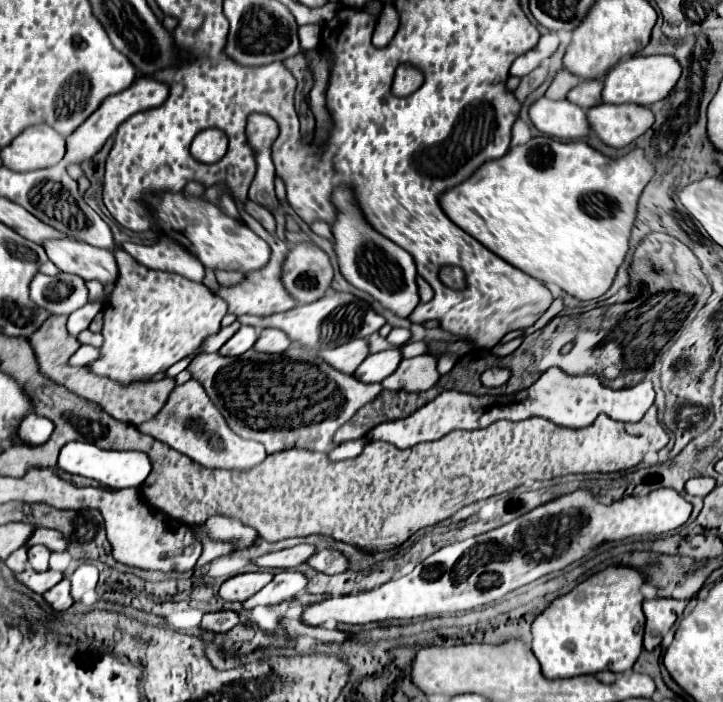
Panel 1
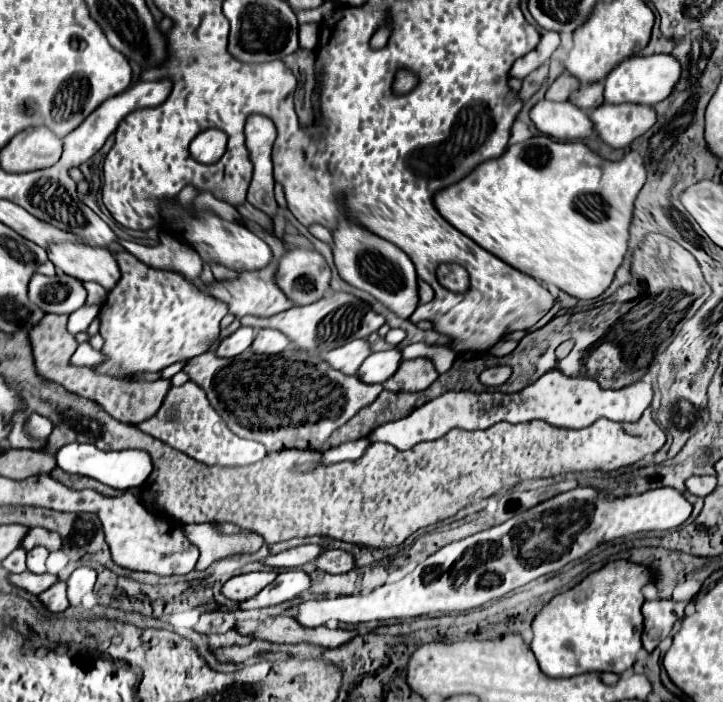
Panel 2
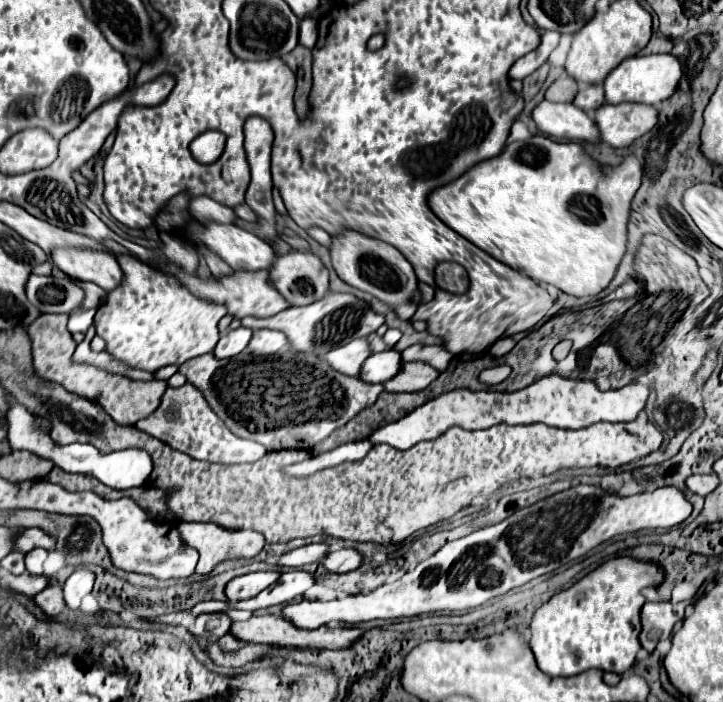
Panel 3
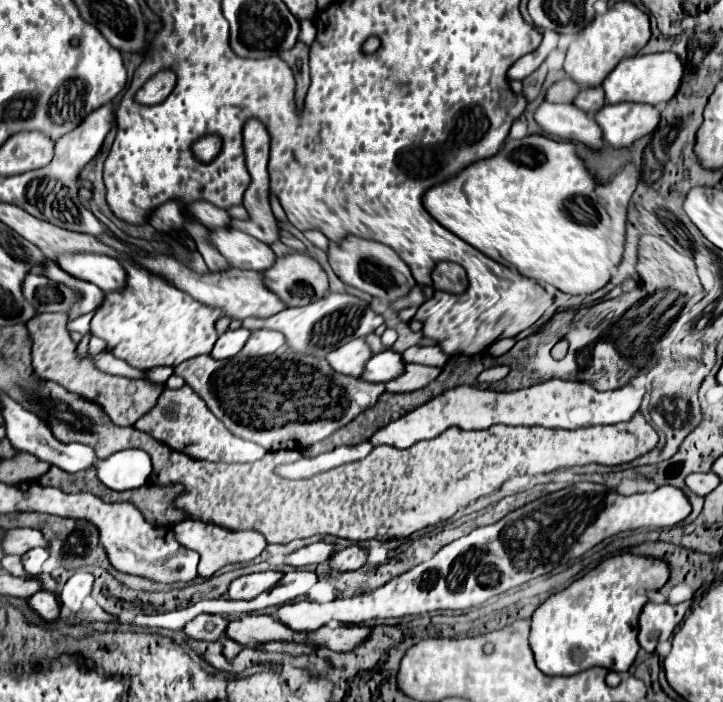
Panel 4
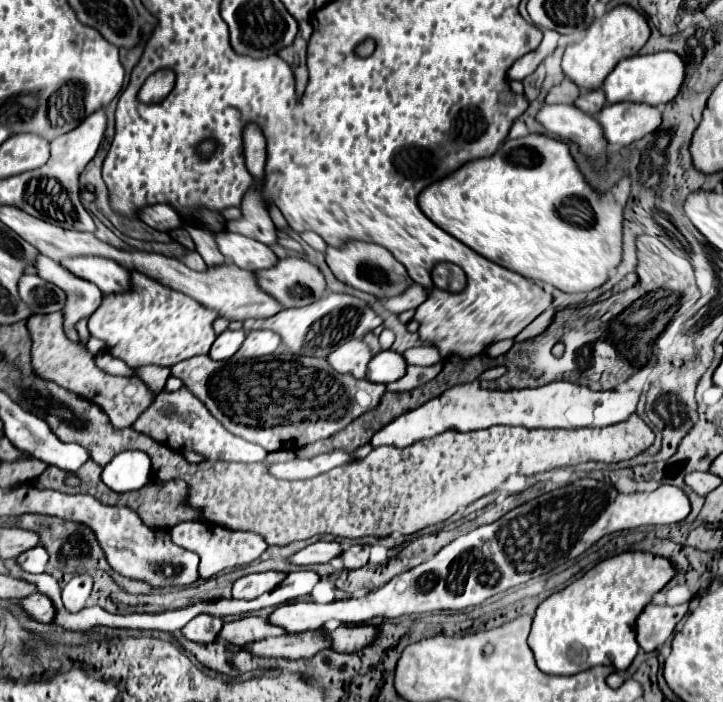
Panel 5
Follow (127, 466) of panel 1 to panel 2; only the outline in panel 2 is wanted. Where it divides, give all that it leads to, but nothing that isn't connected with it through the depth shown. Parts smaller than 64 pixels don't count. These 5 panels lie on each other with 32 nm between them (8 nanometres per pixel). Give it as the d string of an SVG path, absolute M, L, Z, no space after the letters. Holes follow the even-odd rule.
M72 442L62 446L60 450L56 450L54 454L58 468L62 468L68 474L82 474L82 476L90 476L106 486L112 486L116 490L130 490L130 488L138 488L146 482L146 478L152 472L152 460L148 456L148 452L144 450L120 450L120 452L102 452L92 444L80 444L80 442Z

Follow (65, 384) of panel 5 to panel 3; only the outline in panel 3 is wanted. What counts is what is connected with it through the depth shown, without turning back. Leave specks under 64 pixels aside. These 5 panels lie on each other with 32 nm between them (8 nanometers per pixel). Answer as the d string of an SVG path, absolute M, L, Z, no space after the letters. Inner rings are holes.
M40 314L30 326L28 334L34 344L34 370L40 378L56 382L64 386L68 392L74 392L82 398L98 402L108 416L122 426L132 426L136 422L152 414L152 408L158 406L160 396L166 390L166 382L162 380L128 380L126 376L108 374L104 370L98 370L90 364L76 364L72 362L72 354L76 350L76 342L72 340L70 332L66 330L68 314Z

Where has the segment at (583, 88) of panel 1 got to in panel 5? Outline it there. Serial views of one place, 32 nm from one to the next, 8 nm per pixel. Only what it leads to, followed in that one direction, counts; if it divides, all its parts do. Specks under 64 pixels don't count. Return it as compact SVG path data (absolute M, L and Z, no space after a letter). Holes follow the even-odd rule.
M592 90L592 92L580 94L580 98L576 100L576 108L580 108L582 112L586 112L590 116L596 116L604 108L604 102L606 102L604 92L602 90Z

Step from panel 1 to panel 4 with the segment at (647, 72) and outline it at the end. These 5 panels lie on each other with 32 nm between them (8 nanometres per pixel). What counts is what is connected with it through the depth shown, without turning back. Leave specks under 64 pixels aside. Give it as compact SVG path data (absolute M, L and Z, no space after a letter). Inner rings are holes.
M658 52L658 54L646 54L646 56L632 56L624 58L602 82L602 88L606 92L608 104L618 102L644 102L650 106L658 106L668 102L680 86L680 80L684 76L684 66L680 58L674 52Z

